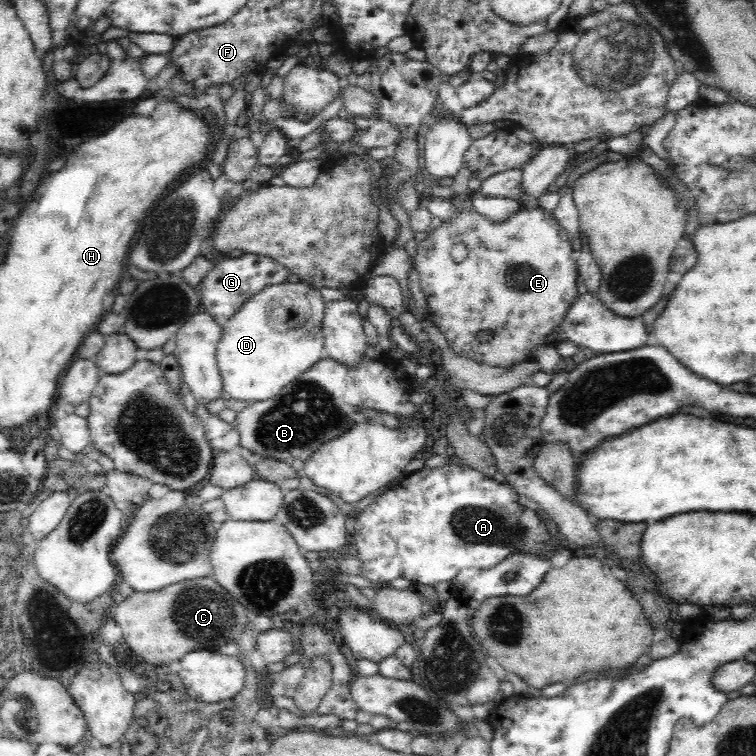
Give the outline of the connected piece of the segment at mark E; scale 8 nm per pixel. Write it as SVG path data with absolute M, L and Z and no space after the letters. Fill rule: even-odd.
M465 205L463 208L460 208L452 220L440 224L440 226L428 234L425 240L417 244L417 254L414 262L414 266L416 266L416 270L420 275L421 290L428 304L428 318L440 328L440 332L444 334L449 347L458 356L496 367L507 367L526 361L528 359L528 352L534 350L536 346L544 345L546 334L552 332L554 328L558 328L558 324L564 318L564 312L570 308L572 300L579 294L576 289L576 276L578 276L577 261L574 257L572 247L568 243L569 233L567 230L555 219L553 214L546 213L541 208L534 208L534 210L522 209L515 215L510 220L506 220L506 222L493 224L490 220L484 218L484 216L476 213L473 207ZM458 243L463 243L468 250L468 256L460 264L454 263L450 255L452 247ZM480 330L492 330L494 337L489 342L480 343L476 340L476 332L480 332Z

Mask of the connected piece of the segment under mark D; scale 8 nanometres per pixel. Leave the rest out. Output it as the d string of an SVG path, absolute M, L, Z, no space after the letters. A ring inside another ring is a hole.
M300 280L264 286L258 294L246 300L223 326L217 344L216 365L222 377L222 390L234 400L262 402L274 398L284 386L310 370L320 359L327 359L322 330L324 309L321 291ZM286 294L308 298L310 318L304 326L282 330L282 324L278 320L274 322L274 314L282 314L282 298Z

